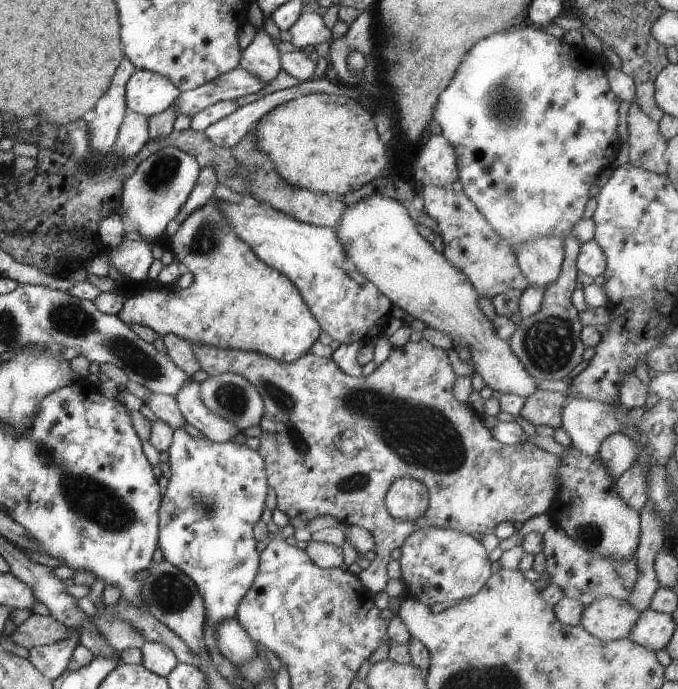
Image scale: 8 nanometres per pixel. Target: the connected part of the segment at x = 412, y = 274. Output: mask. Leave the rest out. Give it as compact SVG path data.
M376 194L361 198L351 206L345 206L345 210L339 216L334 228L337 240L341 242L341 248L345 250L345 256L353 262L357 272L367 282L371 282L383 296L389 299L393 307L397 306L405 314L423 322L426 327L449 335L453 342L452 346L465 346L469 350L470 359L473 360L473 372L479 374L491 390L497 390L502 395L517 394L526 399L537 389L534 378L523 370L519 360L513 356L513 352L509 348L509 340L497 338L497 334L493 332L491 320L481 314L481 310L477 306L478 295L465 274L461 270L457 270L455 266L451 266L442 252L437 252L417 232L416 225L400 202Z

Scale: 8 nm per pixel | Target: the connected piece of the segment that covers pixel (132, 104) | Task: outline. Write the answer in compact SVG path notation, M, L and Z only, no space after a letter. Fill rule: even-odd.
M136 69L125 84L127 111L146 117L157 114L172 104L178 91L169 78L149 70Z

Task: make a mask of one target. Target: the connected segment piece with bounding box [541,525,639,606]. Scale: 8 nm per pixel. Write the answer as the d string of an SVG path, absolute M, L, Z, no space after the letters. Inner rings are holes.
M550 526L543 534L541 552L544 553L545 572L554 586L563 592L563 596L575 598L583 606L589 606L595 598L611 597L626 601L631 596L633 584L637 580L637 562L631 560L609 560L599 554L583 550L568 534L558 526Z

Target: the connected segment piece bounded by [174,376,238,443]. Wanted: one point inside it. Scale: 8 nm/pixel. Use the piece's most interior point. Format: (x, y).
(213, 427)

